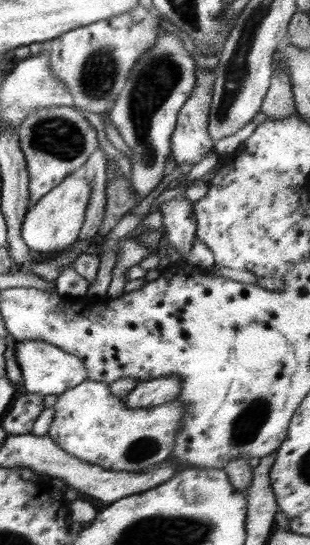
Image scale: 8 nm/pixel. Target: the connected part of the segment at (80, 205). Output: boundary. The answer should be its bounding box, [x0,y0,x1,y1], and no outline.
[21,178,92,256]

